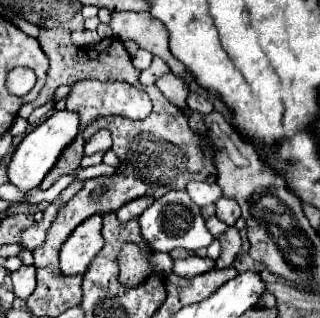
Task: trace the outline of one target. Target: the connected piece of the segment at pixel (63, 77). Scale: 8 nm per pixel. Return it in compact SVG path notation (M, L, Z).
M40 29L38 33L38 43L40 47L44 49L44 53L48 55L50 59L50 69L48 69L48 79L46 79L46 85L42 87L40 95L32 101L32 103L26 103L20 107L18 115L28 119L28 115L44 105L46 101L52 99L54 91L60 87L60 85L71 85L71 83L84 80L84 79L97 79L98 81L126 81L126 83L134 83L134 85L140 85L138 81L138 75L140 71L132 65L132 59L128 55L128 51L124 49L122 41L116 39L116 37L108 37L108 39L102 39L100 43L92 45L92 47L76 47L70 39L70 31L68 29Z

